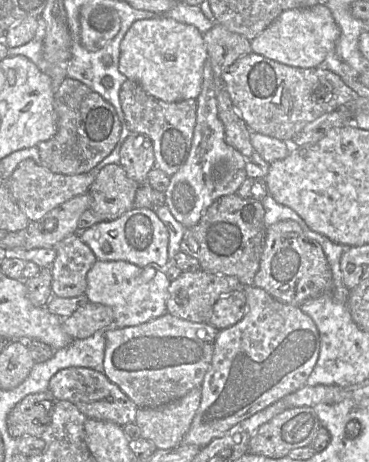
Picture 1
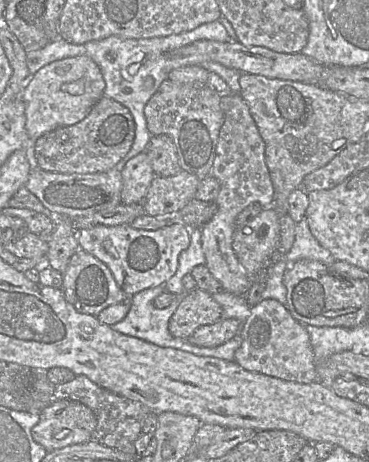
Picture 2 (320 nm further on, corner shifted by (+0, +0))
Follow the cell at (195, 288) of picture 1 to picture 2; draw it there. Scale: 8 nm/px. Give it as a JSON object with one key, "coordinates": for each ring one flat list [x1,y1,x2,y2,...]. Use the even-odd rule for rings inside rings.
{"coordinates":[[199,288,185,293,169,321,169,332,188,339,199,327,222,319,222,307,213,296]]}

